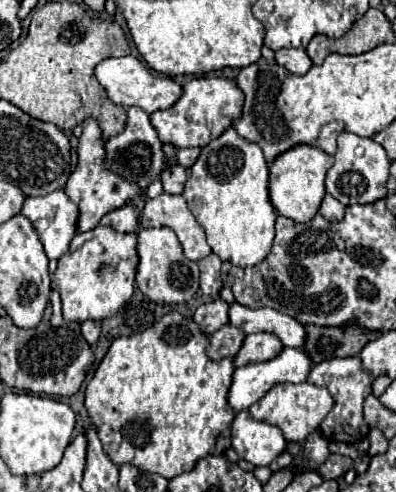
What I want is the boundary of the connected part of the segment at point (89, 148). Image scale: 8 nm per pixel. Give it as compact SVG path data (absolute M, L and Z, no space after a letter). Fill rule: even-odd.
M87 119L83 123L83 135L81 135L79 147L77 147L79 163L65 185L65 195L79 207L79 217L77 217L79 233L97 227L101 221L101 215L105 215L105 211L113 211L113 207L121 207L121 203L129 203L133 197L137 197L141 193L141 191L137 191L137 187L133 187L133 183L125 183L123 179L117 179L117 175L113 175L111 171L105 171L105 167L101 163L101 155L105 155L103 147L105 147L105 141L101 139L101 129L97 127L97 121Z

